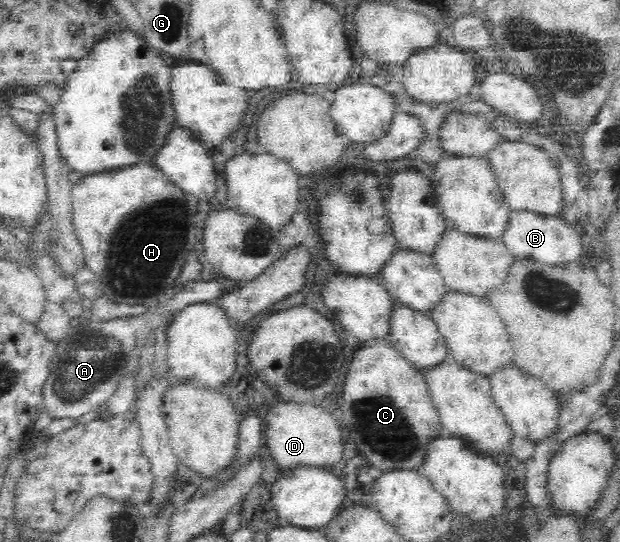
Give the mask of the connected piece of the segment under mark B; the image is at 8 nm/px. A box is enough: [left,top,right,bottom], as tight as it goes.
[501,211,587,266]

